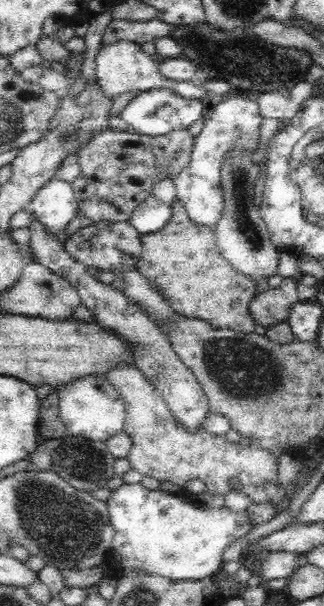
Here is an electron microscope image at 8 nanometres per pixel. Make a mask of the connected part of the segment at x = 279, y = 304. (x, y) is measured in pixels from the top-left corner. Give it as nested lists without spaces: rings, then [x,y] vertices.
[[[298,270],[295,278],[284,278],[279,287],[257,294],[251,302],[256,325],[269,327],[288,320],[292,306],[299,302],[296,286],[303,276]]]

